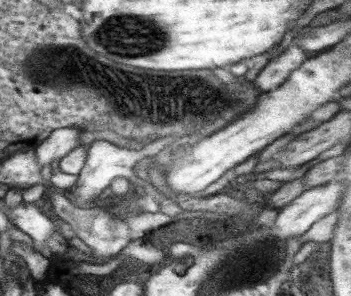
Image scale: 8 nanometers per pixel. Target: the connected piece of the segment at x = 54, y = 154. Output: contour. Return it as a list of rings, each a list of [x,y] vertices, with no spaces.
[[[72,127],[55,130],[54,134],[37,149],[41,165],[51,165],[53,161],[63,159],[65,155],[81,146],[82,131],[81,128]]]

